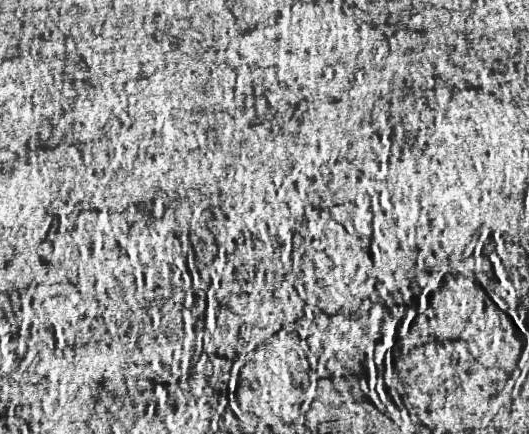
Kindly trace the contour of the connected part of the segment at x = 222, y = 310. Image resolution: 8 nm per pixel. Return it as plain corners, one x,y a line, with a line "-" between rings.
217,307
211,315
205,317
205,351
233,359
239,343
239,327
241,317
237,313
229,311
227,307

